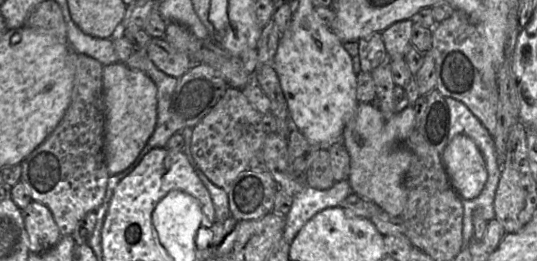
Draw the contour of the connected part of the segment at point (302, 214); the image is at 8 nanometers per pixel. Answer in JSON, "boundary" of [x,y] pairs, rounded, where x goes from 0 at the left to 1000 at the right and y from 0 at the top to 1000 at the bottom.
{"boundary":[[[648,690],[628,693],[615,724],[607,728],[566,716],[547,751],[540,808],[533,824],[529,920],[542,935],[579,835],[603,801],[633,789],[655,739]]]}

